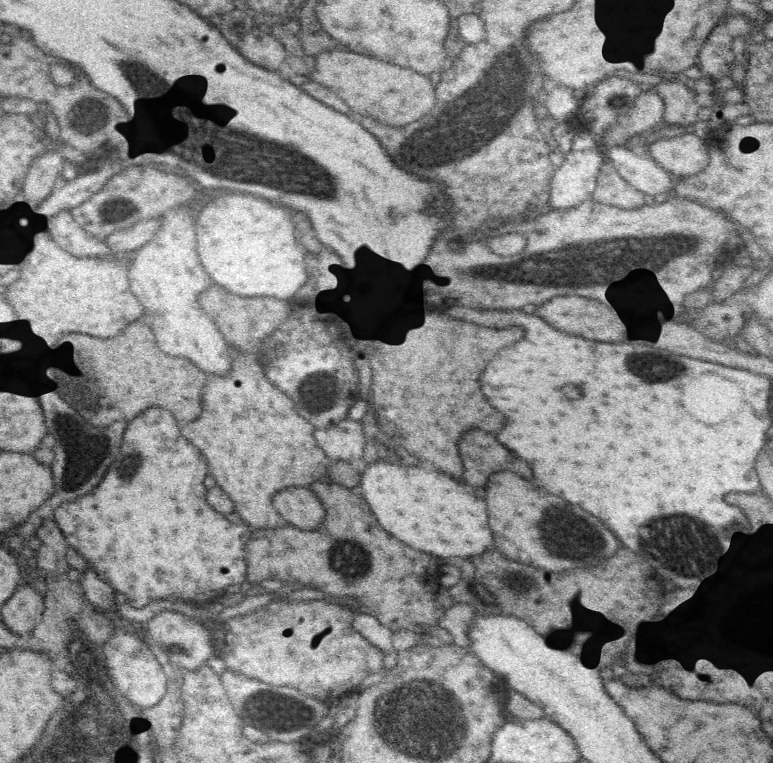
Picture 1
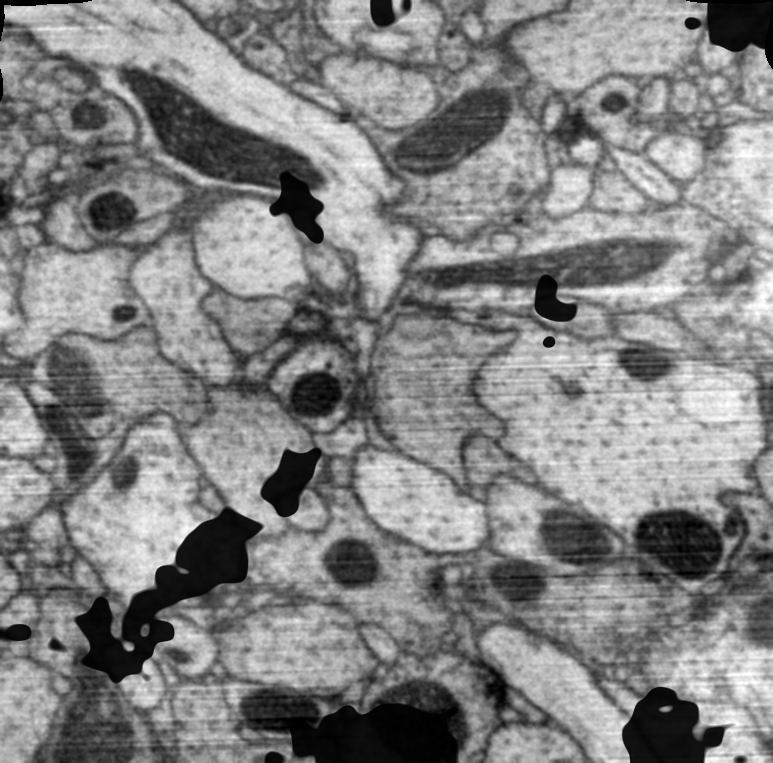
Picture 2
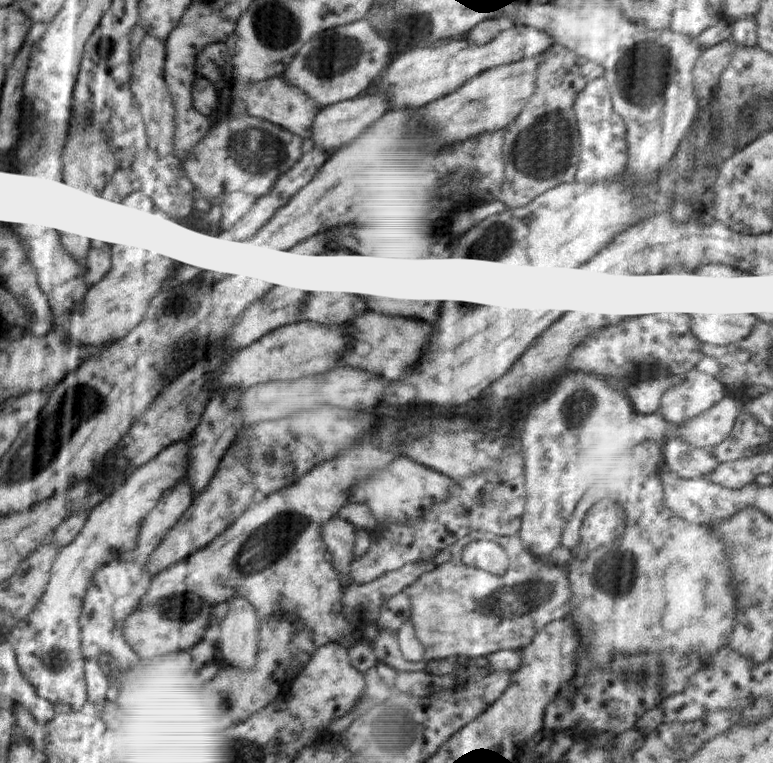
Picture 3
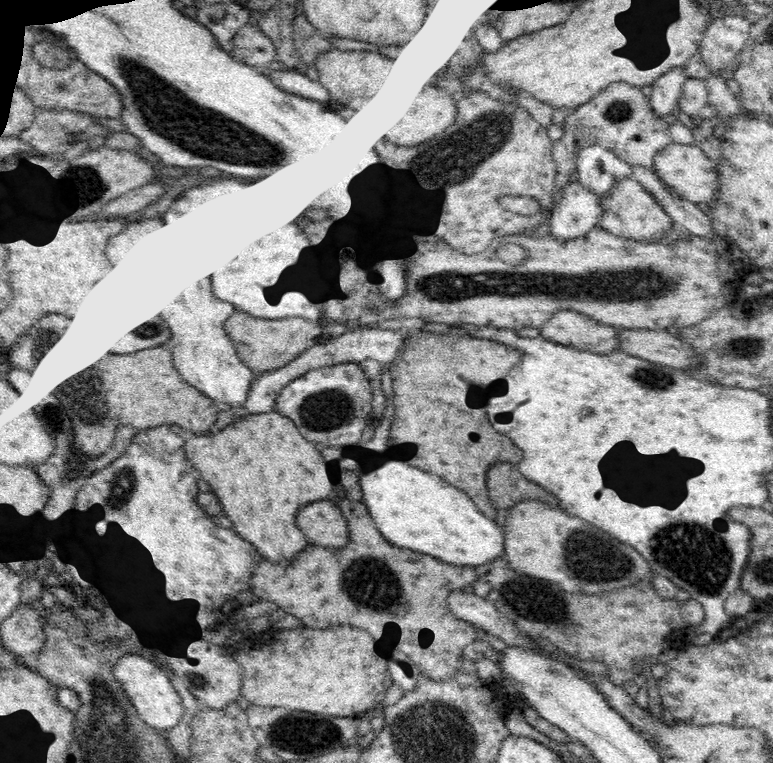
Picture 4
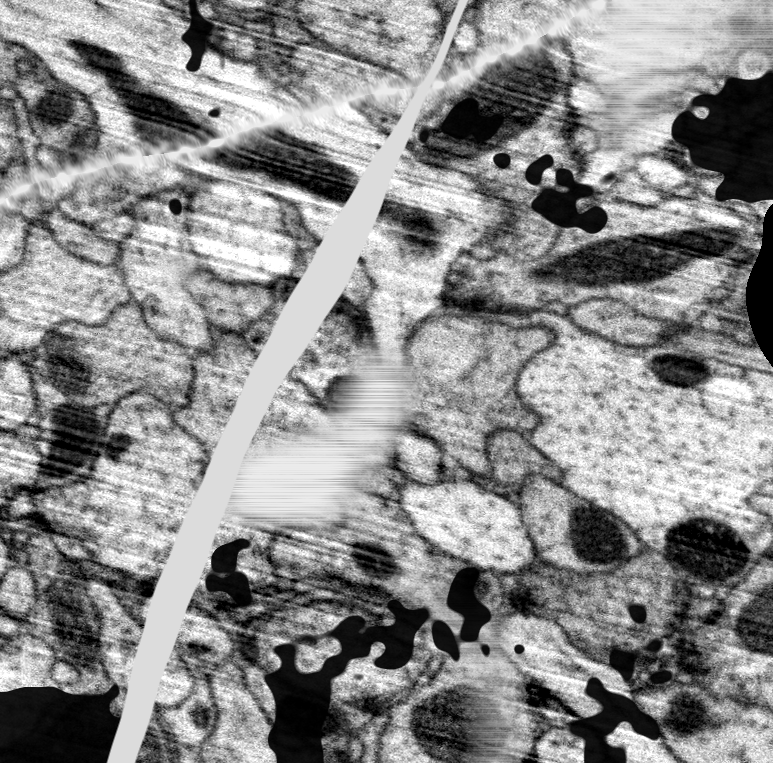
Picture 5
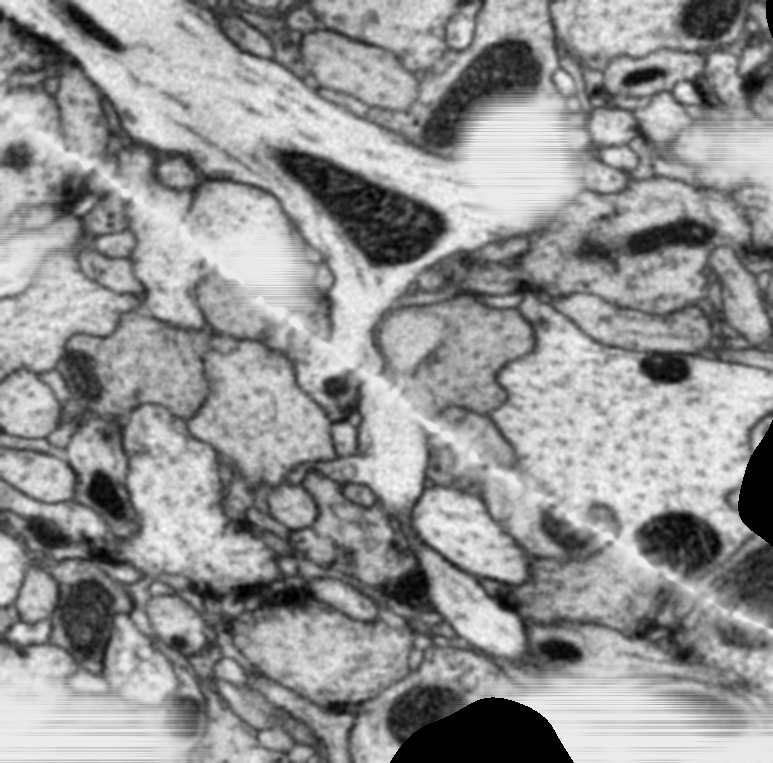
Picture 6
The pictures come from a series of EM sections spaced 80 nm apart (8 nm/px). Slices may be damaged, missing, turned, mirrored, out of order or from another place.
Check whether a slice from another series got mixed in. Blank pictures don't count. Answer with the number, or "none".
3

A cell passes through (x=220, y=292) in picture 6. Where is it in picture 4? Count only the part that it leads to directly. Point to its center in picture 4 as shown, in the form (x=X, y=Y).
(x=266, y=345)

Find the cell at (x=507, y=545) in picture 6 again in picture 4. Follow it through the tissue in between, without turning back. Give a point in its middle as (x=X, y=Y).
(x=431, y=518)

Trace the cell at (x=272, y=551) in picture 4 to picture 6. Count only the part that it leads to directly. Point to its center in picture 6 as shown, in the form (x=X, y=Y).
(x=255, y=415)

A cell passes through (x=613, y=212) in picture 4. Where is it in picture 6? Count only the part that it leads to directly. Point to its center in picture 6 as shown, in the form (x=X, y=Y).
(x=598, y=177)

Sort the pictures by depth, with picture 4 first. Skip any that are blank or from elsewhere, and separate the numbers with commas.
4, 2, 1, 5, 6

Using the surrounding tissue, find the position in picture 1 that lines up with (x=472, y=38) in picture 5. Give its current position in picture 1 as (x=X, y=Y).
(x=478, y=32)

